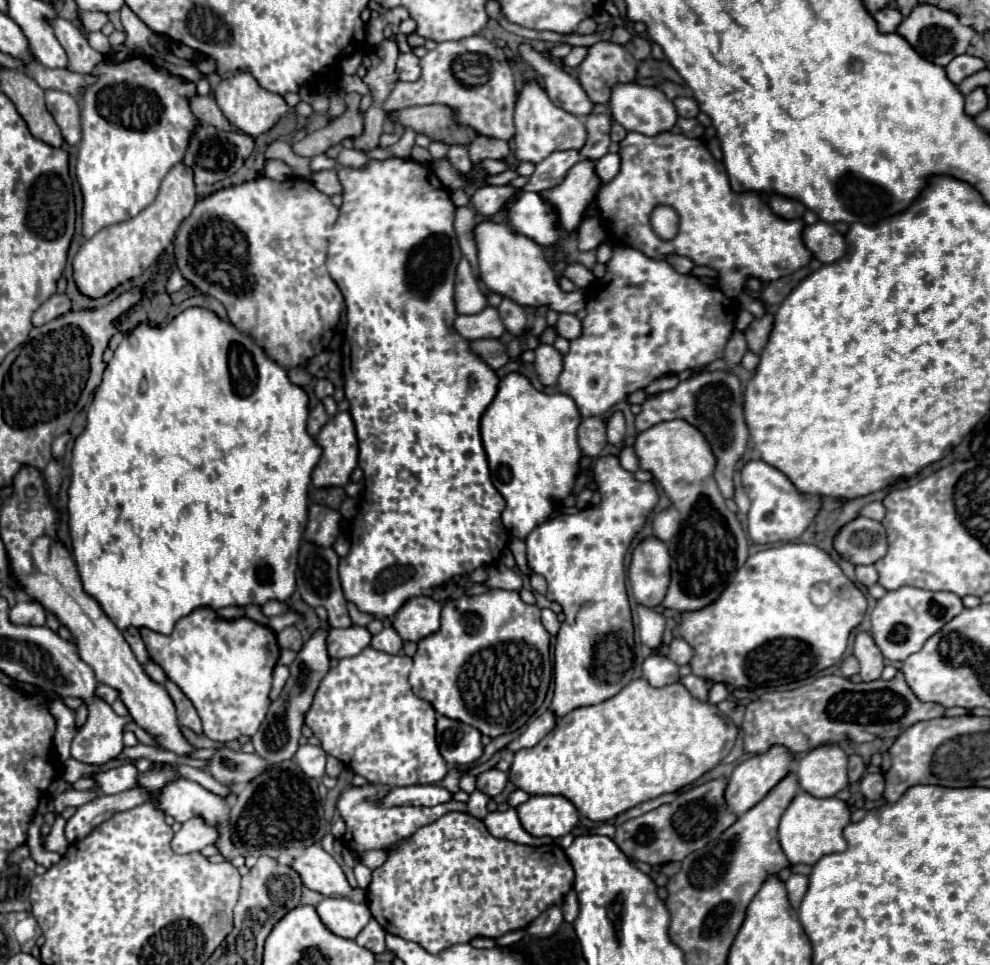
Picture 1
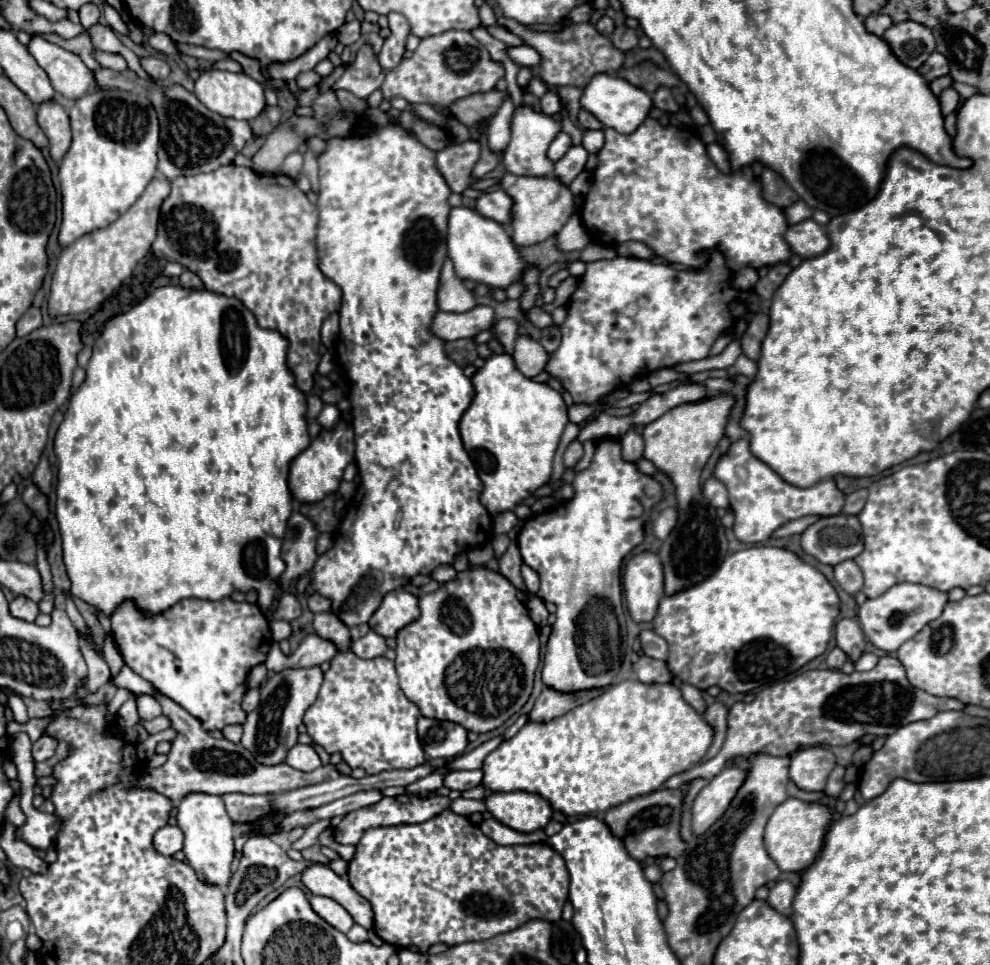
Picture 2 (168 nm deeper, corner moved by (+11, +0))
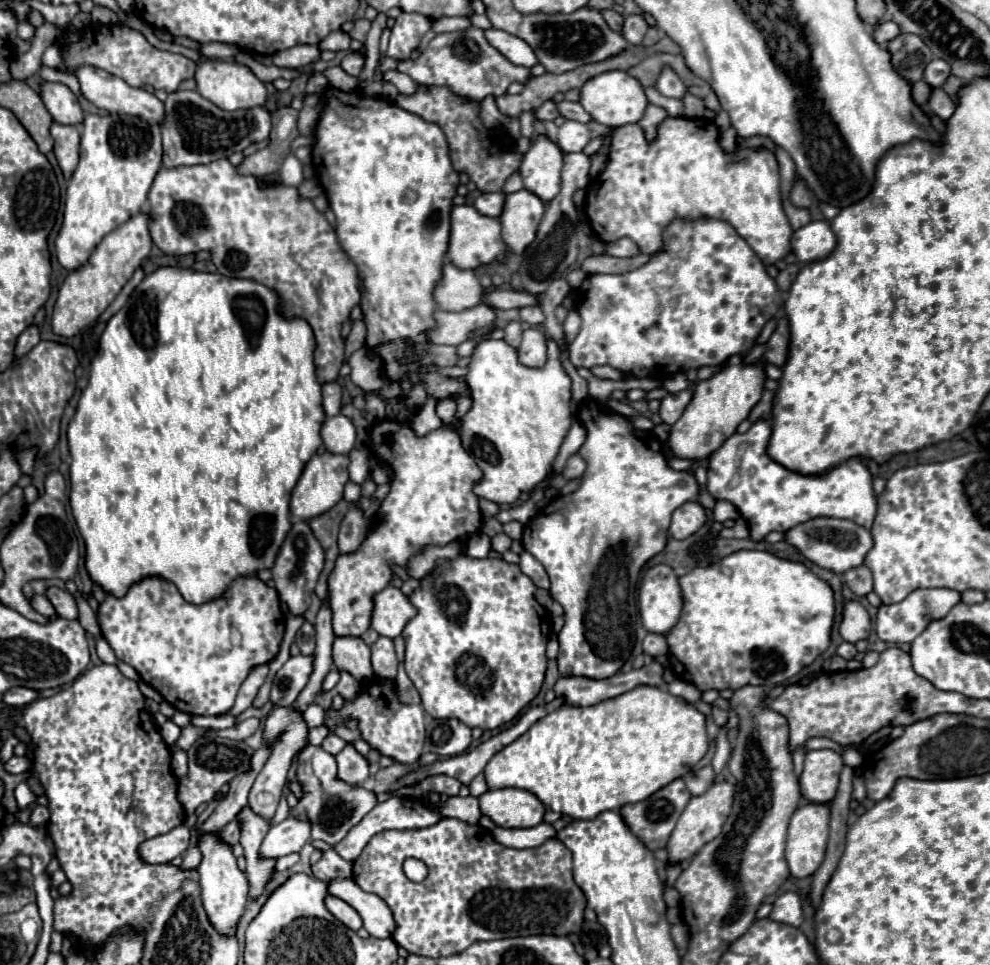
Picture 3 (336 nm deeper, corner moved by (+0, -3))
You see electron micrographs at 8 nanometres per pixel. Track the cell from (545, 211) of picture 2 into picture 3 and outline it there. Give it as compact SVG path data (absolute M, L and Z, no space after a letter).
M527 190L507 194L505 200L507 202L503 204L503 210L499 214L503 242L509 252L521 254L535 240L545 204Z

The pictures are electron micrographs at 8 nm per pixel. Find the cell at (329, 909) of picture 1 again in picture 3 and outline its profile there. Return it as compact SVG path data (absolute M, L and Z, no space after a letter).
M327 896L327 898L325 898L325 906L327 906L327 910L329 910L339 922L343 922L345 926L349 926L351 930L357 932L357 930L363 926L363 920L361 920L361 916L357 914L357 910L351 908L347 902L343 902L341 898L337 898L337 896Z

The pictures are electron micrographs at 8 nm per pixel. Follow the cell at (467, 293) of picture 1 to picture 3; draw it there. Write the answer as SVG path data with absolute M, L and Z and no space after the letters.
M445 262L443 276L433 290L439 310L461 312L481 304L481 284L473 270L459 270L455 264Z

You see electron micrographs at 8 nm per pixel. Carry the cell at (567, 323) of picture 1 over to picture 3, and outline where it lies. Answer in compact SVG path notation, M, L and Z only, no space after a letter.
M525 306L525 308L519 310L519 316L521 316L523 322L527 322L531 326L543 324L543 320L545 320L545 316L543 316L543 312L541 312L539 306Z

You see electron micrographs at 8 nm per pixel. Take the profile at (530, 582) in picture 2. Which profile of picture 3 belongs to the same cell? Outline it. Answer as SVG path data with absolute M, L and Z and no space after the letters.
M523 552L523 554L521 554L519 566L521 566L521 570L535 582L537 588L545 588L545 590L549 588L549 576L547 576L545 568L543 568L529 552Z

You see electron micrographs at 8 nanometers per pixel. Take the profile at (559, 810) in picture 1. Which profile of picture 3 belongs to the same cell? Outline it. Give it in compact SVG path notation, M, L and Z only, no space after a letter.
M487 790L477 800L481 814L501 828L533 828L543 822L545 808L539 798L527 790Z

